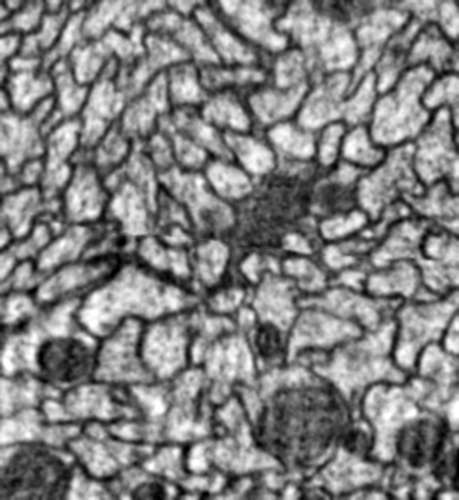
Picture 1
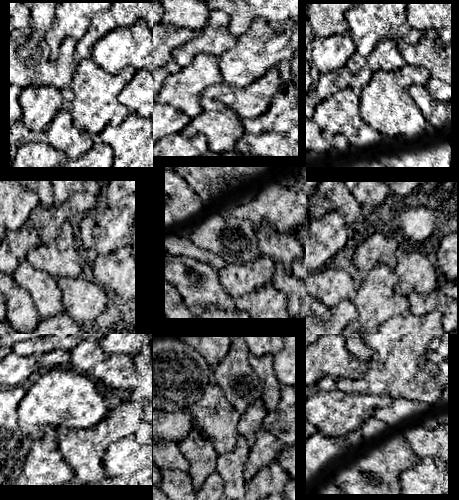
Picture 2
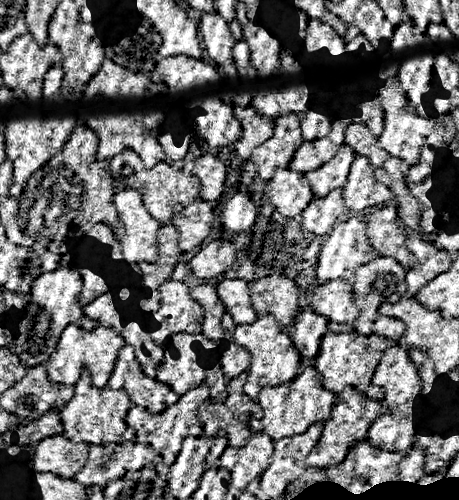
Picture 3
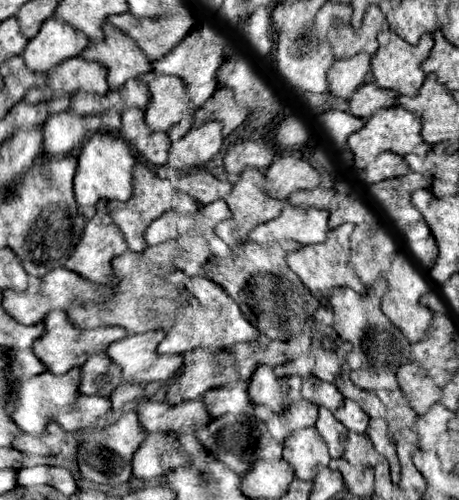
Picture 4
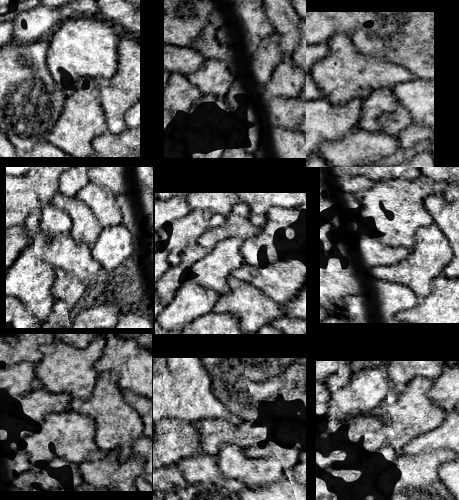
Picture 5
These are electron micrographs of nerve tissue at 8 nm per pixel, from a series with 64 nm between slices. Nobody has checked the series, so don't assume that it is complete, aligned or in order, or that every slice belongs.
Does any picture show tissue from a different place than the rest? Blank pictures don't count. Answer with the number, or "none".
none

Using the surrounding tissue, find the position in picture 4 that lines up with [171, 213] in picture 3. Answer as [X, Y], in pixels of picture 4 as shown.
[277, 199]

